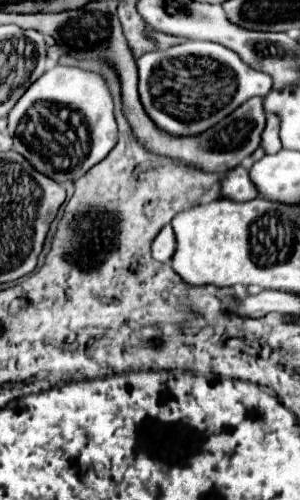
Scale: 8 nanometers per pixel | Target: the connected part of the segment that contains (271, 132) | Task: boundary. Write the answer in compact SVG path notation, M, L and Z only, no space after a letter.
M269 114L267 116L267 126L263 130L263 140L261 146L265 148L265 154L275 154L281 150L281 140L277 134L277 126L281 126L281 122L277 122L277 114Z

